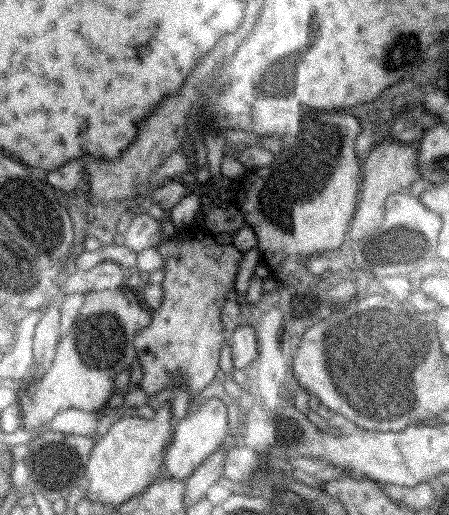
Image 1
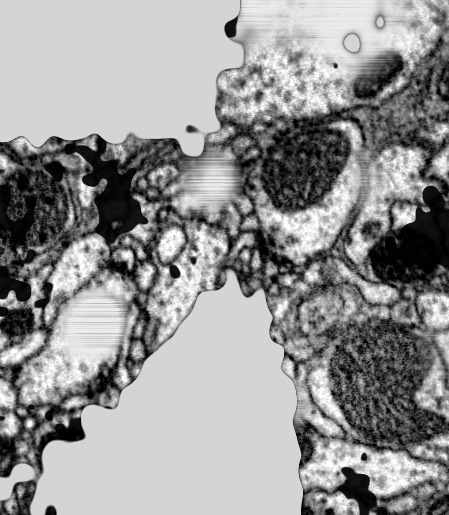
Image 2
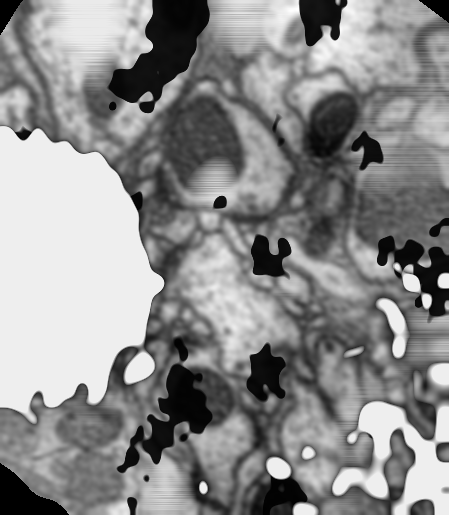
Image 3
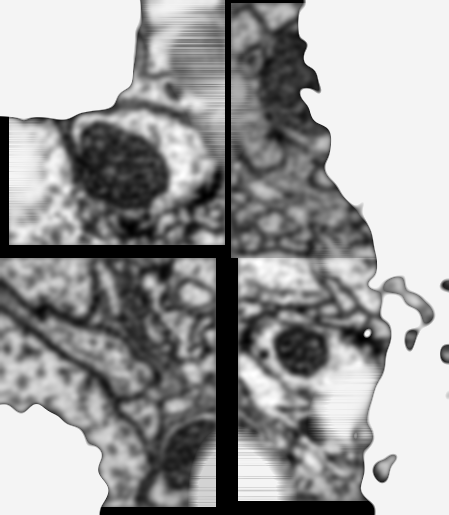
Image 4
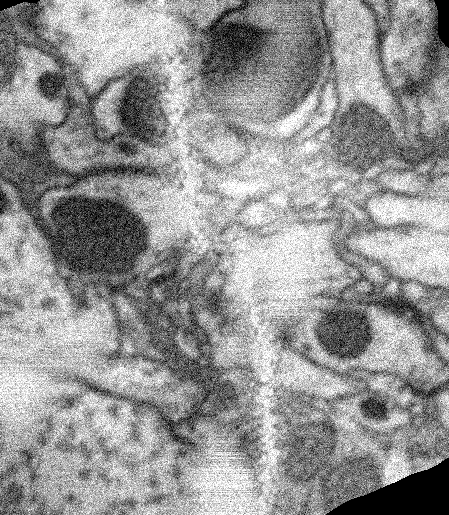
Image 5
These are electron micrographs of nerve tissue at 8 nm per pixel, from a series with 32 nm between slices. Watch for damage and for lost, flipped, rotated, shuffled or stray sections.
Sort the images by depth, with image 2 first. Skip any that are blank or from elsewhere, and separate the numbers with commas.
2, 4, 5, 3, 1

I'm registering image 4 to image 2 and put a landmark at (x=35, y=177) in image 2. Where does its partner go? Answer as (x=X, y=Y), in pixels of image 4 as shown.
(x=171, y=456)

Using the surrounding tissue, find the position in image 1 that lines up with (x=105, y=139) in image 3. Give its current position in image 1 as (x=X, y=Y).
(x=246, y=107)

